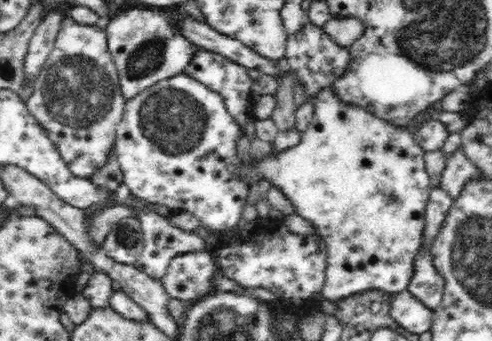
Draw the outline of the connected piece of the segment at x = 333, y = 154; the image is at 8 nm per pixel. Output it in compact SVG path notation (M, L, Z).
M333 85L316 92L312 109L310 124L300 142L277 156L269 153L260 161L252 156L250 165L241 166L243 178L253 190L268 186L279 188L293 202L295 214L309 221L325 242L327 265L323 299L336 302L367 290L383 290L392 295L407 290L412 262L421 247L424 213L433 188L426 169L426 150L407 129L395 127L363 106L344 102Z

